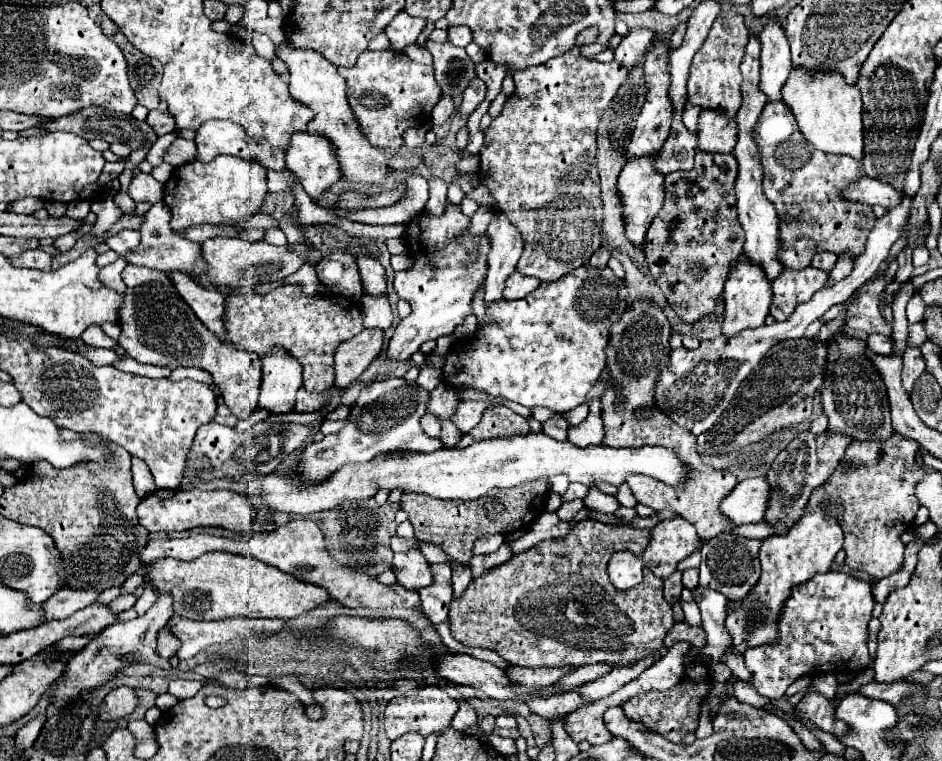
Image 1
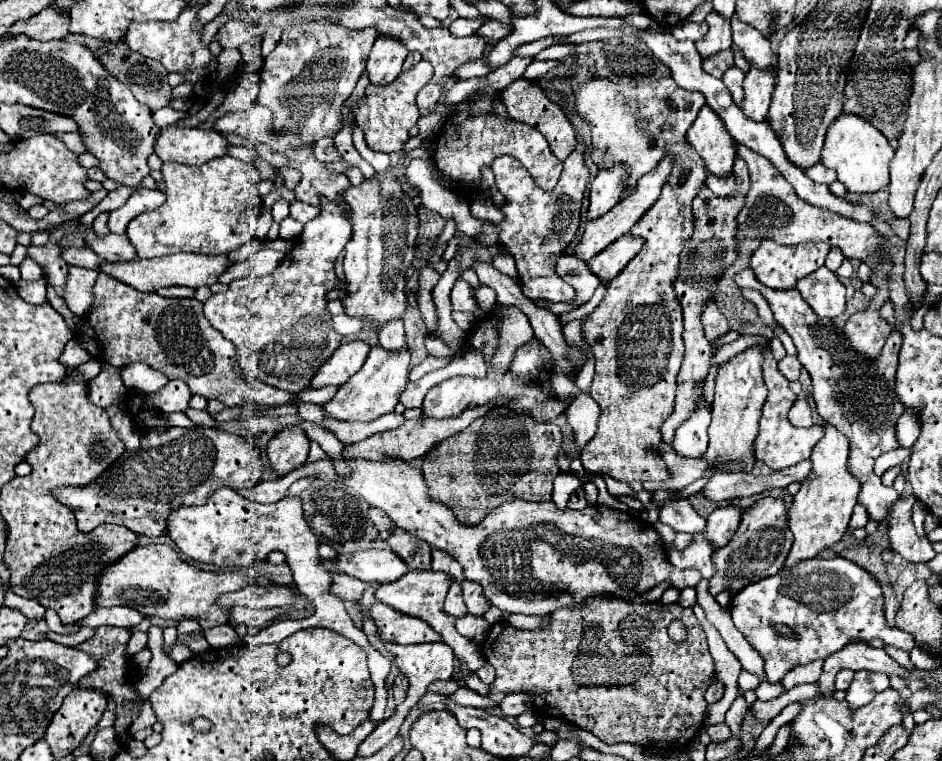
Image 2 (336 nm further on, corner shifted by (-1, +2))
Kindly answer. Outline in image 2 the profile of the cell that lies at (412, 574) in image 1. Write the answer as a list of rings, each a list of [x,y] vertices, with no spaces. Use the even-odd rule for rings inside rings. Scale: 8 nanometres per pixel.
[[[359,550],[353,554],[341,554],[337,560],[337,568],[343,574],[355,576],[363,582],[395,582],[407,570],[407,562],[399,560],[391,550]]]

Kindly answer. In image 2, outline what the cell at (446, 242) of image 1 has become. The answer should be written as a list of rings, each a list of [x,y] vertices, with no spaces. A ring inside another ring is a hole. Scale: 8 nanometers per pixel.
[[[373,346],[363,368],[353,374],[343,386],[339,386],[333,400],[323,404],[323,410],[337,418],[347,422],[373,422],[383,414],[389,414],[395,410],[401,392],[407,386],[409,376],[409,364],[411,364],[411,352],[405,348],[403,352],[385,352],[385,348]]]

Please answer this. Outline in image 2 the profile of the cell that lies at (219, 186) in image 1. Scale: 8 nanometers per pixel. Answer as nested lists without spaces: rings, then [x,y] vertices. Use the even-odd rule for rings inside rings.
[[[223,156],[223,158],[209,160],[203,166],[183,166],[175,162],[165,162],[161,172],[165,176],[165,186],[167,186],[165,204],[155,208],[153,212],[139,214],[127,226],[127,236],[131,236],[129,240],[135,246],[139,258],[157,258],[175,252],[201,252],[201,254],[215,254],[215,256],[229,254],[253,238],[255,218],[249,218],[247,212],[253,210],[261,214],[263,210],[263,200],[257,192],[261,176],[253,164],[245,164],[239,162],[237,158]]]

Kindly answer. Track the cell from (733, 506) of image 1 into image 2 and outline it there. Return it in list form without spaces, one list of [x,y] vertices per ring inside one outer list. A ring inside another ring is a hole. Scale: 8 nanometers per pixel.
[[[721,506],[713,510],[707,518],[705,526],[705,538],[715,546],[721,548],[731,540],[735,534],[735,528],[739,528],[739,514],[741,510],[737,506]]]

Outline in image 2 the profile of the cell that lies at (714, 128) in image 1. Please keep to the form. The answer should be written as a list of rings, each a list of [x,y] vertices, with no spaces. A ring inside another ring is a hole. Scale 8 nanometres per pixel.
[[[703,106],[699,110],[697,120],[687,130],[687,142],[697,150],[711,174],[725,176],[731,172],[735,160],[733,138],[711,108]]]

